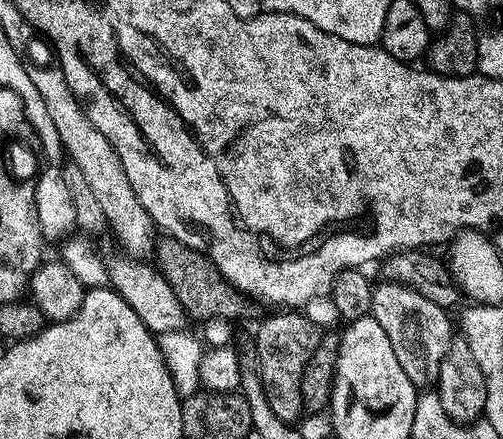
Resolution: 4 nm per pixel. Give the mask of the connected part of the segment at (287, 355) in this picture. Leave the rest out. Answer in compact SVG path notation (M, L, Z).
M274 311L258 325L258 337L253 338L258 353L258 374L272 411L279 419L294 423L303 416L300 379L304 376L304 363L308 363L320 336L317 329L302 311Z

